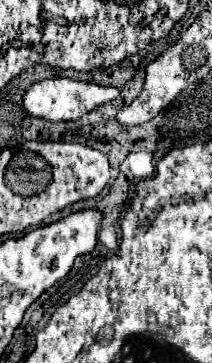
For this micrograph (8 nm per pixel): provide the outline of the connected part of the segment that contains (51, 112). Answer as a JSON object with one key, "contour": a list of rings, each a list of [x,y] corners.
{"contour":[[[52,77],[52,79],[36,81],[26,89],[24,109],[30,115],[42,117],[46,121],[72,121],[96,109],[102,103],[114,101],[118,95],[120,95],[120,89],[116,87],[102,87],[92,81],[80,81],[80,79],[68,79],[68,77]]]}

